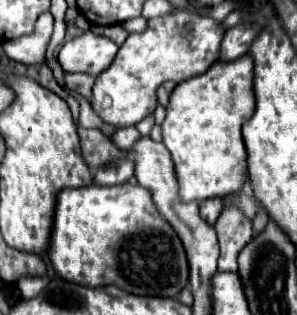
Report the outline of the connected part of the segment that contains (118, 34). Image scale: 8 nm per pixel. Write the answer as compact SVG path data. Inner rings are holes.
M115 24L115 26L91 26L89 30L93 30L95 34L99 34L99 36L107 36L107 38L111 38L115 44L123 44L125 42L125 38L127 38L127 32L119 26L119 24Z

